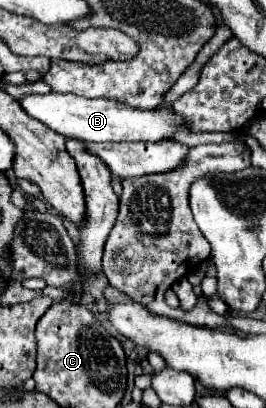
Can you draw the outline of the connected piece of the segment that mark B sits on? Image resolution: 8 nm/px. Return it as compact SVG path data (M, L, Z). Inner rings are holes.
M26 94L20 100L22 110L46 124L50 130L66 136L76 138L84 142L136 142L136 140L162 140L162 138L174 138L174 130L178 124L184 124L184 120L178 114L168 114L164 110L138 110L130 108L116 100L106 98L84 98L76 94Z

